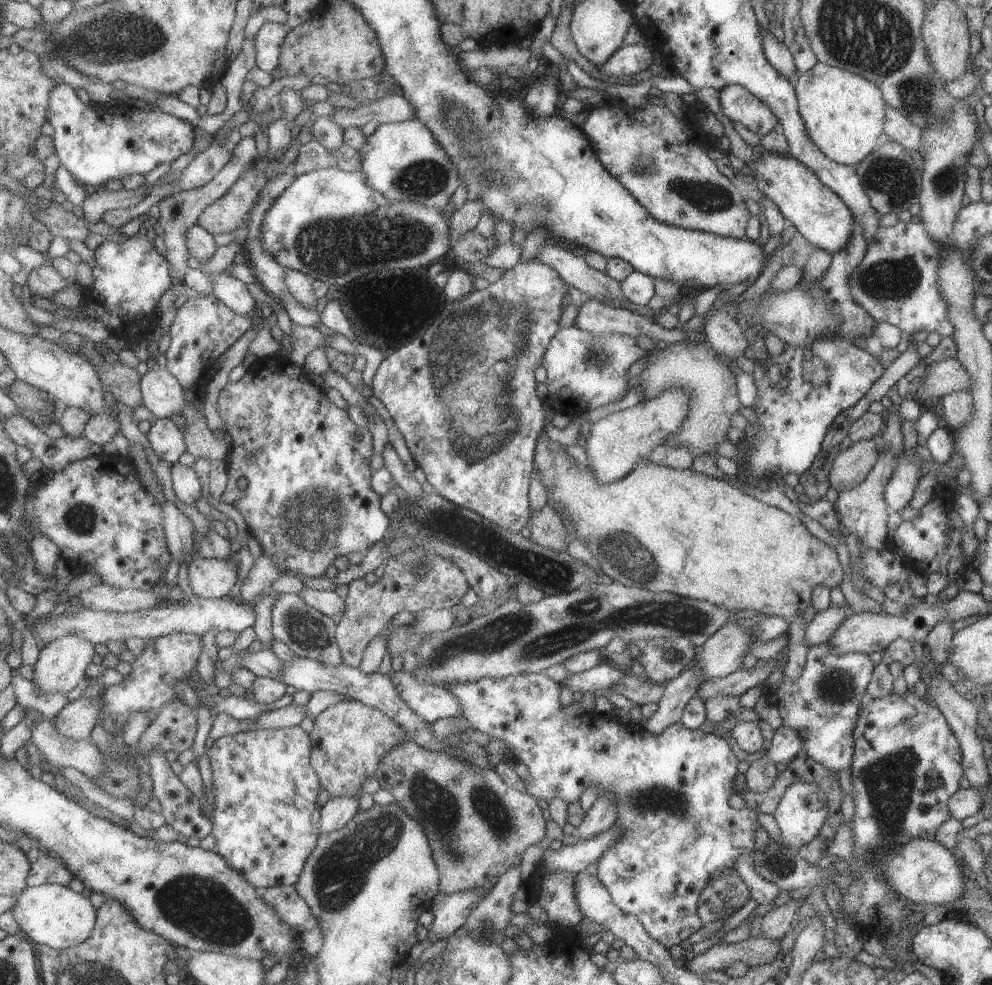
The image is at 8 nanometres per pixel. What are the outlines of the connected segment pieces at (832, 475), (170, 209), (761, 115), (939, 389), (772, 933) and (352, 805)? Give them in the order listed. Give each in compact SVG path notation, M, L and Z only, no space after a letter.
M877 438L855 441L847 449L838 451L837 456L832 460L832 467L828 472L830 486L841 492L859 484L867 476L873 463L877 460L878 451L879 442Z
M252 136L241 137L237 144L231 151L232 155L229 162L225 163L225 166L219 170L218 174L212 178L211 181L196 189L185 189L173 193L172 195L160 200L161 215L159 223L165 230L163 239L167 247L167 257L175 270L175 275L179 278L179 282L184 282L184 276L191 268L188 260L191 258L186 232L192 226L195 226L200 219L201 211L208 204L211 204L214 200L217 200L220 196L223 196L227 192L228 186L240 175L240 172L253 161L257 160L257 150L255 149L255 140Z
M732 84L718 90L722 113L733 122L739 122L753 134L762 137L778 124L775 115L741 84Z
M943 359L928 366L924 381L916 390L915 400L921 408L929 404L929 397L945 396L952 392L969 391L970 376L956 359Z
M789 899L785 904L765 913L760 922L759 936L781 939L794 925L795 916L802 900Z
M359 794L329 797L320 808L319 830L321 833L341 828L357 811Z

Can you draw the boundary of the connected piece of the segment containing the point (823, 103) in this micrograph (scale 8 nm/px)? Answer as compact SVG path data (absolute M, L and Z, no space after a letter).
M816 62L809 70L799 74L793 87L806 133L814 146L827 158L842 165L855 166L883 138L882 124L886 104L882 99L881 91L865 77L854 75L845 69Z

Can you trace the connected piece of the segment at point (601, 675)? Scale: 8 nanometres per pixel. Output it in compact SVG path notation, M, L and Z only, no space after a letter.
M603 659L597 666L582 673L569 673L564 679L557 681L560 688L571 692L580 691L582 694L592 690L605 690L623 677L613 663Z

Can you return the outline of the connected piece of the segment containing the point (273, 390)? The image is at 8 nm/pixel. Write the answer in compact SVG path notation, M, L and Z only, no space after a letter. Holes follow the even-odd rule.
M275 354L270 357L256 358L247 368L243 376L236 382L227 382L219 391L217 412L221 420L224 422L225 430L231 438L231 449L226 456L226 471L229 480L227 481L225 490L218 500L233 506L243 517L249 534L258 542L261 547L262 554L267 555L273 564L281 573L296 578L320 577L324 570L337 556L347 556L350 552L360 552L364 554L374 542L382 539L389 534L390 520L389 515L384 514L379 509L380 497L373 491L371 487L371 475L369 470L369 457L372 452L372 438L369 431L365 427L353 424L347 417L346 410L339 409L329 401L326 390L318 388L317 385L309 378L309 372L304 367L294 365L287 356L283 354ZM245 478L245 488L237 488L237 479Z

